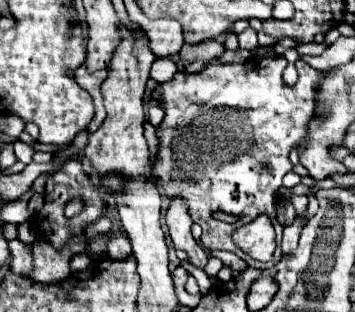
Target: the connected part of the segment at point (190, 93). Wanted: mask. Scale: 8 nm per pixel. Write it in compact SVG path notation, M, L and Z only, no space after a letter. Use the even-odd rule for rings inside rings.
M281 55L253 57L247 63L221 63L219 59L213 59L199 73L177 71L171 81L159 85L153 93L153 99L157 99L159 107L165 111L165 117L157 127L159 149L151 163L153 183L157 187L163 187L169 199L185 199L191 219L203 229L201 243L205 249L237 253L249 263L249 267L257 269L269 269L279 263L281 251L275 251L275 257L269 263L253 261L249 255L235 247L231 233L261 213L275 217L275 191L281 187L283 175L291 171L289 153L293 149L299 149L309 133L309 123L315 119L319 83L325 79L323 71L309 67L309 63L299 59L295 63L299 79L295 85L287 85L283 81L285 67L287 59ZM217 213L221 213L221 219L215 219Z

